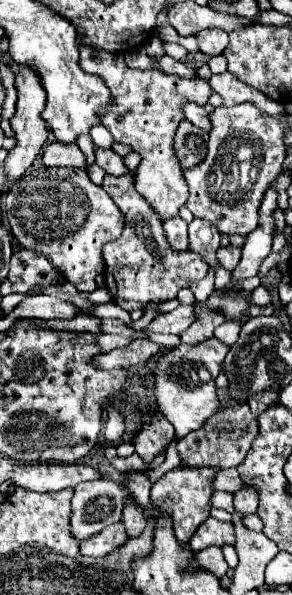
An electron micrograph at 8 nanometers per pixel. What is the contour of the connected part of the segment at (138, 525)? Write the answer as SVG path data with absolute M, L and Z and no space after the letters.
M132 498L126 502L122 520L124 520L124 526L126 526L128 538L140 536L142 530L144 530L144 526L146 526L146 514L142 512L142 508L140 508Z

